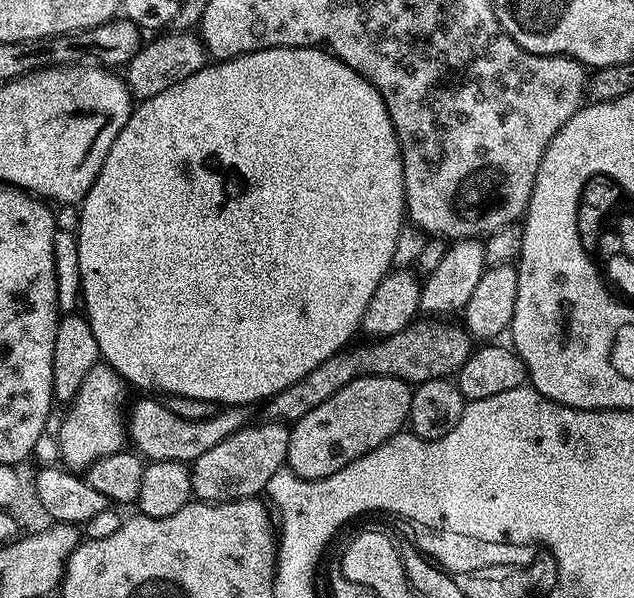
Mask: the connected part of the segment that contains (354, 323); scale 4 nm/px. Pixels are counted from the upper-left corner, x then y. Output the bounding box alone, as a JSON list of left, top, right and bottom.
[75,47,406,406]

